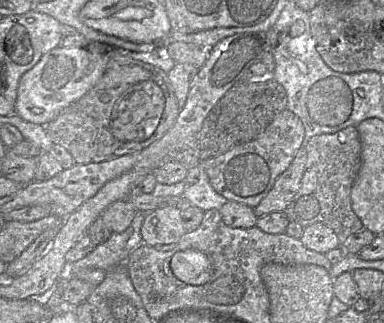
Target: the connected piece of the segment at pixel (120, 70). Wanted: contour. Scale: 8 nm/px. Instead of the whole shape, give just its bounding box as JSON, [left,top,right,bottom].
[44,41,179,164]

